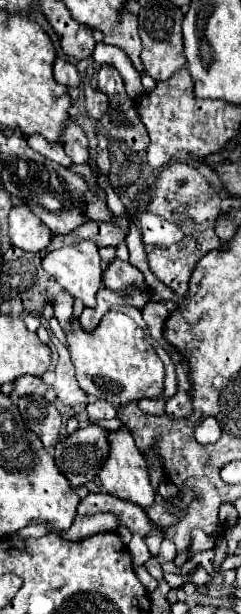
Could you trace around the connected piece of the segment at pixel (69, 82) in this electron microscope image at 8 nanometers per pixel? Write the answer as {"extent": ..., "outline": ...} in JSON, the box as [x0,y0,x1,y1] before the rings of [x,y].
{"extent":[53,57,81,87],"outline":[[[63,57],[55,59],[53,75],[55,75],[55,81],[65,85],[65,87],[79,87],[79,83],[81,83],[81,75],[79,75],[77,67]]]}

